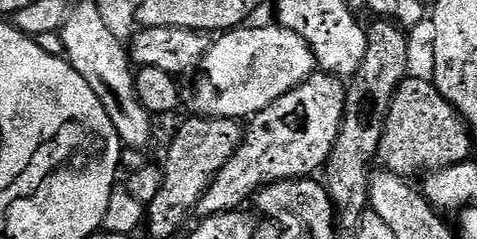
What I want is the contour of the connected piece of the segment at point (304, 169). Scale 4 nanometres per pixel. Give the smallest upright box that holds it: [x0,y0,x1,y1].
[196,71,346,218]

